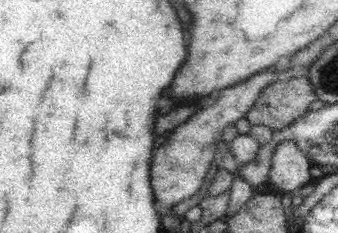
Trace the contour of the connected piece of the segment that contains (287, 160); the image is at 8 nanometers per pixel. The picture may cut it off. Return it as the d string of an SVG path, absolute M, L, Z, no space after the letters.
M284 141L274 150L268 183L275 185L280 193L292 196L294 191L313 182L309 174L313 166L293 142Z

